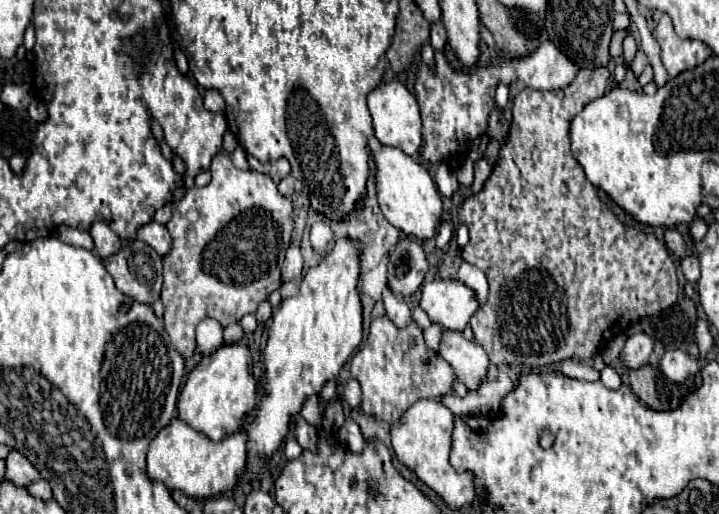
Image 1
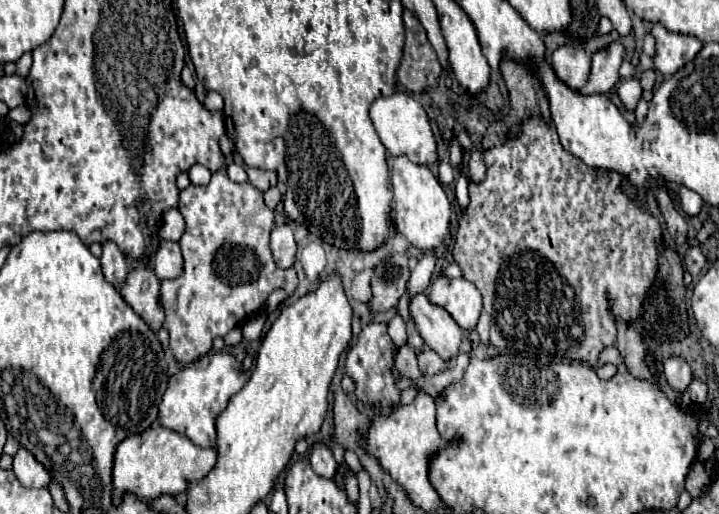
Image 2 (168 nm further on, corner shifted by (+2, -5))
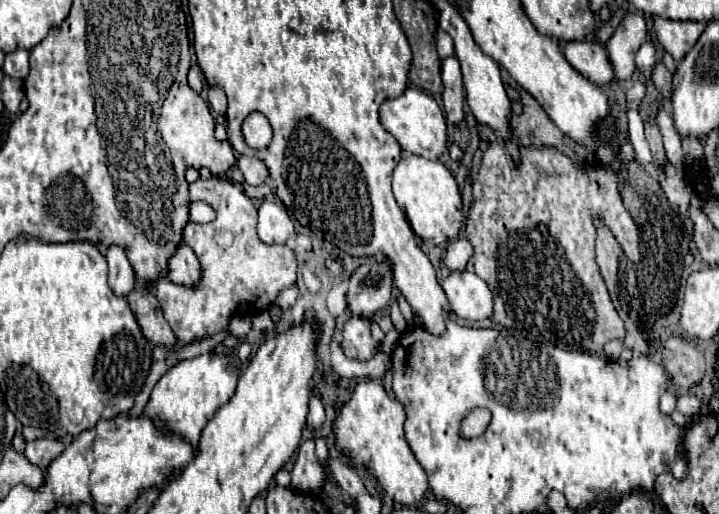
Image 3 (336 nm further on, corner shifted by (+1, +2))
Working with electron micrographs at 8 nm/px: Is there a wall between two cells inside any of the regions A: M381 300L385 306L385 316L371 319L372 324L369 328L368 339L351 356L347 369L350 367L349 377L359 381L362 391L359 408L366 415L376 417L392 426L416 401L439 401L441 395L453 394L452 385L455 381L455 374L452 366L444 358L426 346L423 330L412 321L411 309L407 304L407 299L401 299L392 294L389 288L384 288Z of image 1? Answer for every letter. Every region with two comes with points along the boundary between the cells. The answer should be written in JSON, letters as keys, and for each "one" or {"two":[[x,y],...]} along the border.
{"A":{"two":[[384,316],[387,316],[398,327],[412,322]]}}

